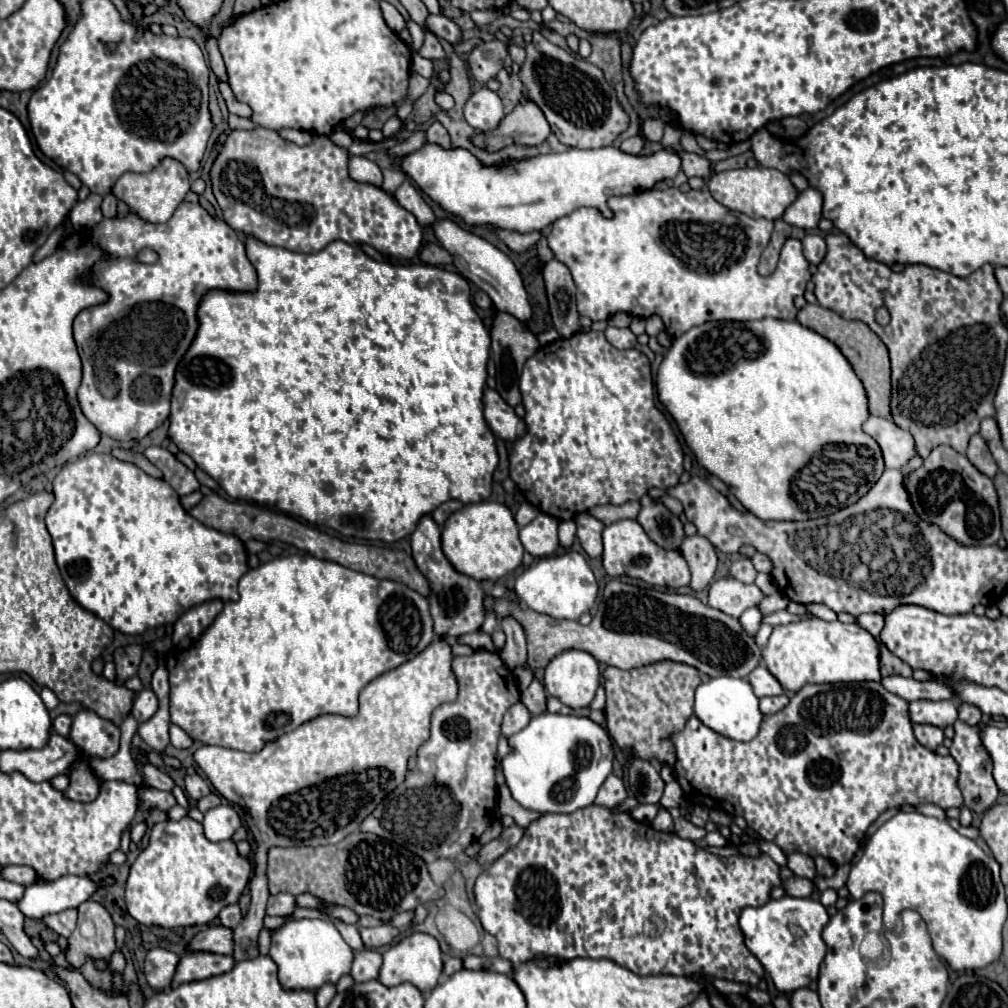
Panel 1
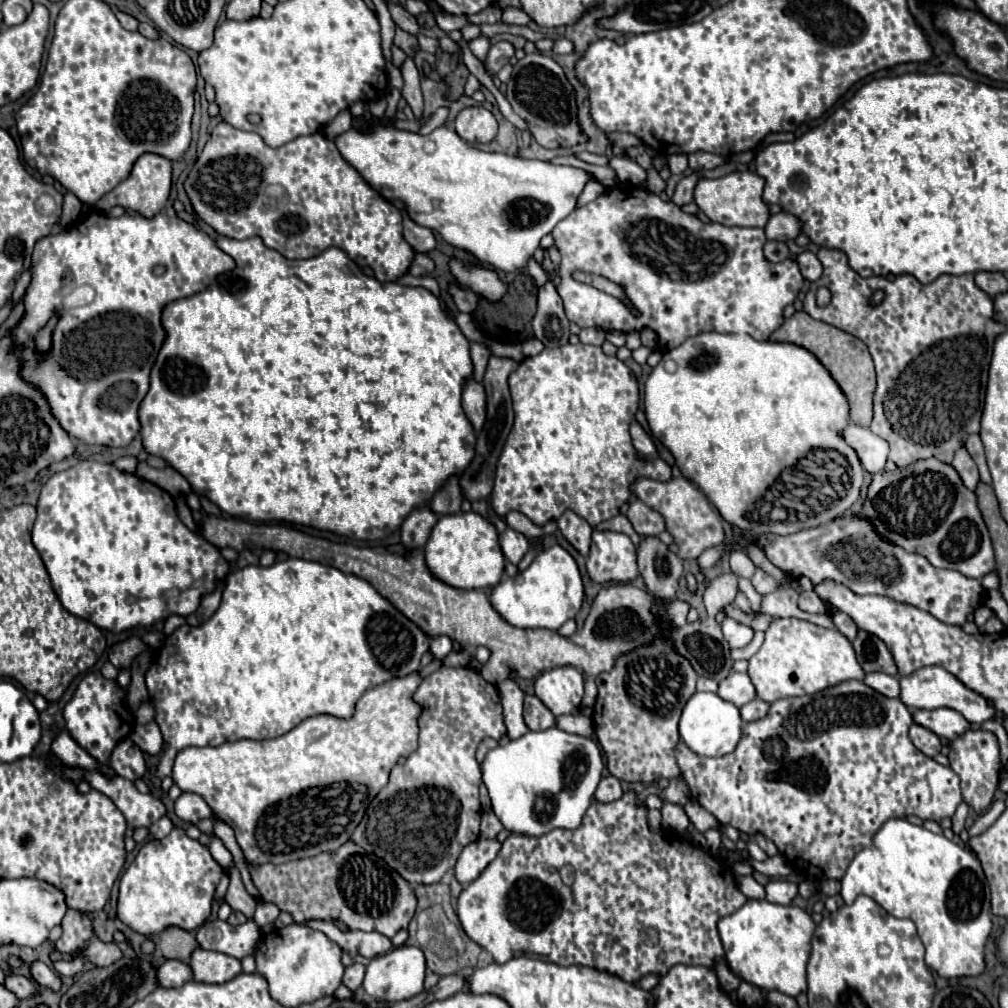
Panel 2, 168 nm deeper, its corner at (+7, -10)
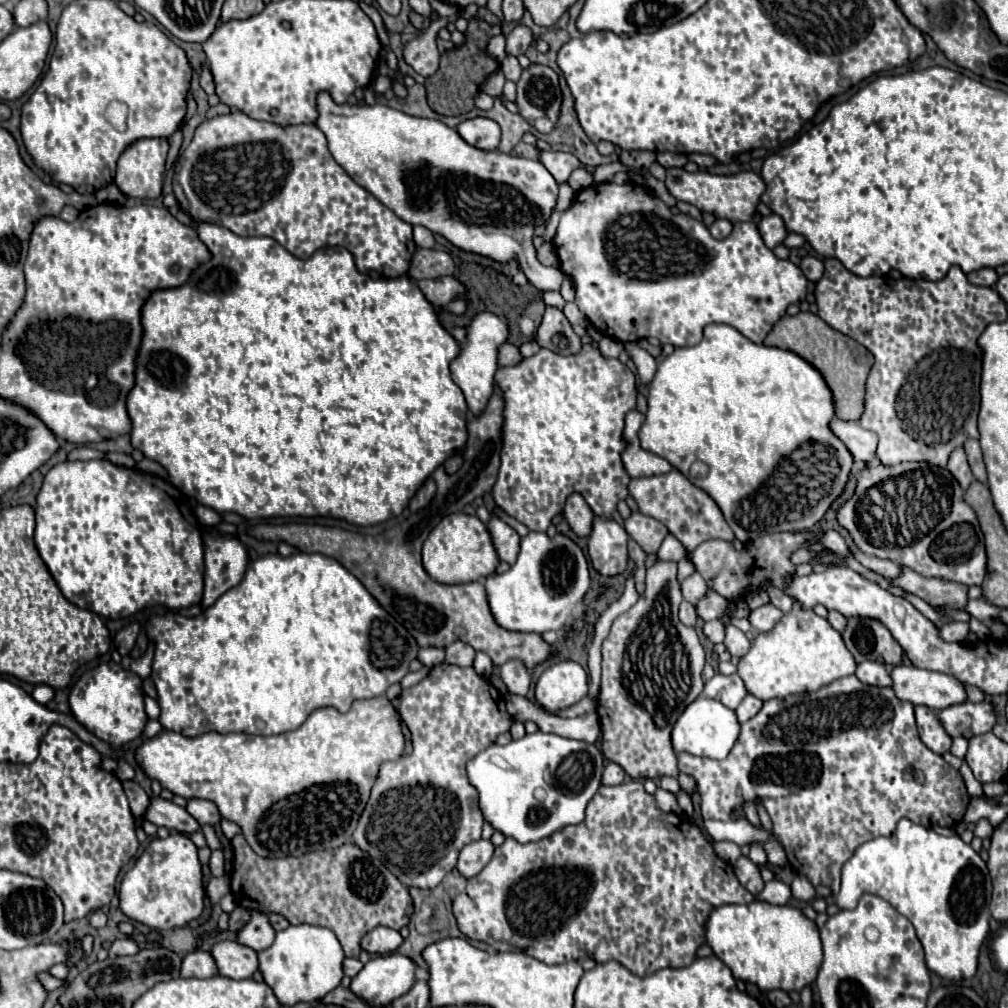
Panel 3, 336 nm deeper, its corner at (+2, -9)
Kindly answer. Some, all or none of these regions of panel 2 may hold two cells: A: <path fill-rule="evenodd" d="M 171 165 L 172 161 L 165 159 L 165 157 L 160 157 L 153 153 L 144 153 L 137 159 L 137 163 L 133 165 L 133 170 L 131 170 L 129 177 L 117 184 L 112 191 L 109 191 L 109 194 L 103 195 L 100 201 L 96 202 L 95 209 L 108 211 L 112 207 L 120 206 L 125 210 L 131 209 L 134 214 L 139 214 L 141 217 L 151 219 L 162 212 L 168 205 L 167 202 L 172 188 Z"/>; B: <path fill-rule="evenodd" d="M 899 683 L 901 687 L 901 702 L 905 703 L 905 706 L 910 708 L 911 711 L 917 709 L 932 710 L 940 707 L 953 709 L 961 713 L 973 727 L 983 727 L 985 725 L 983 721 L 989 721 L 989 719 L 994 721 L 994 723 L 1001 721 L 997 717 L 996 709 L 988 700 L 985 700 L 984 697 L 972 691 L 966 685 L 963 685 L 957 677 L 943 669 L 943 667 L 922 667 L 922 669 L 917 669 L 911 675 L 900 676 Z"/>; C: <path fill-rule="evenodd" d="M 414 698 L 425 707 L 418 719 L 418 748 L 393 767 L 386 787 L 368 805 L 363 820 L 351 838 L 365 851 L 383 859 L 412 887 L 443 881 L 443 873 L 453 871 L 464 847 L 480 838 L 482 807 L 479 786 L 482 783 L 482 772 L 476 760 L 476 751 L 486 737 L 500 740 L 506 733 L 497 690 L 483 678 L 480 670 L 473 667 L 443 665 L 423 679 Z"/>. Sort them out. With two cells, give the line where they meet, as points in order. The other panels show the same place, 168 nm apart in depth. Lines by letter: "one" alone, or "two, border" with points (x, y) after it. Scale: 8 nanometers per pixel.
A: one
B: one
C: one

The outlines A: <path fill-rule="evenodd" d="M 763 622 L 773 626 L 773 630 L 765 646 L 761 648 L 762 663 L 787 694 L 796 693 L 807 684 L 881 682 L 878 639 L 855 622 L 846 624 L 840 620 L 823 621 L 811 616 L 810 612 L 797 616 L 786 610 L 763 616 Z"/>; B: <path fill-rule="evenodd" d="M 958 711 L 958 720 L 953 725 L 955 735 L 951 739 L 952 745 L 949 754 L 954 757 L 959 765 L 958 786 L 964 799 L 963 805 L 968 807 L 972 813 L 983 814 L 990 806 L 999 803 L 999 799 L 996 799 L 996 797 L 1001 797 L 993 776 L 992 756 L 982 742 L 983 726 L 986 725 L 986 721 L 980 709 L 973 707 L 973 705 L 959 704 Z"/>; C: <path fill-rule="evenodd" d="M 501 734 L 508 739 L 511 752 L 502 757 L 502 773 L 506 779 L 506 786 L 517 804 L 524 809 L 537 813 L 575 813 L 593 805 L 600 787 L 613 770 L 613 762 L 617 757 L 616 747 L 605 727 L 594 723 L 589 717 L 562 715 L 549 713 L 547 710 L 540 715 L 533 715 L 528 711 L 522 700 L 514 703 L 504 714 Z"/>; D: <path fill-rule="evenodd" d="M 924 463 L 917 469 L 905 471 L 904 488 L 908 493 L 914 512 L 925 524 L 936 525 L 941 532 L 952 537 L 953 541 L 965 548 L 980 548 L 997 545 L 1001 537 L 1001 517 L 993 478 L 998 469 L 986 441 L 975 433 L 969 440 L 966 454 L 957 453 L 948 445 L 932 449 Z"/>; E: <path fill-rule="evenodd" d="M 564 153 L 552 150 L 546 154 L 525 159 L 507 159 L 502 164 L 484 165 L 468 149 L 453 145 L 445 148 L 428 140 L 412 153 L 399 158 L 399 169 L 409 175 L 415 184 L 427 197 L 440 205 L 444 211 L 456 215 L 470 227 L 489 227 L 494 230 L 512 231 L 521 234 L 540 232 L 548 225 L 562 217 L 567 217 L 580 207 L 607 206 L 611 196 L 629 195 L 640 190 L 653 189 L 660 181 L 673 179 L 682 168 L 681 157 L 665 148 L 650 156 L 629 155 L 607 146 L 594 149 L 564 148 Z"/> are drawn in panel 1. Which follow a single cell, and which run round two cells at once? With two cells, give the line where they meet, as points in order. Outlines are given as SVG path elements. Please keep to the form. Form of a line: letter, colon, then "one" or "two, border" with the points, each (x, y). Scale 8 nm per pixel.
A: two, border (810, 616), (807, 615), (799, 620), (792, 620), (785, 624), (773, 626)
B: two, border (958, 720), (964, 720), (970, 724), (984, 721)
C: two, border (533, 715), (526, 726), (506, 737)
D: two, border (965, 454), (983, 474), (992, 478)
E: one

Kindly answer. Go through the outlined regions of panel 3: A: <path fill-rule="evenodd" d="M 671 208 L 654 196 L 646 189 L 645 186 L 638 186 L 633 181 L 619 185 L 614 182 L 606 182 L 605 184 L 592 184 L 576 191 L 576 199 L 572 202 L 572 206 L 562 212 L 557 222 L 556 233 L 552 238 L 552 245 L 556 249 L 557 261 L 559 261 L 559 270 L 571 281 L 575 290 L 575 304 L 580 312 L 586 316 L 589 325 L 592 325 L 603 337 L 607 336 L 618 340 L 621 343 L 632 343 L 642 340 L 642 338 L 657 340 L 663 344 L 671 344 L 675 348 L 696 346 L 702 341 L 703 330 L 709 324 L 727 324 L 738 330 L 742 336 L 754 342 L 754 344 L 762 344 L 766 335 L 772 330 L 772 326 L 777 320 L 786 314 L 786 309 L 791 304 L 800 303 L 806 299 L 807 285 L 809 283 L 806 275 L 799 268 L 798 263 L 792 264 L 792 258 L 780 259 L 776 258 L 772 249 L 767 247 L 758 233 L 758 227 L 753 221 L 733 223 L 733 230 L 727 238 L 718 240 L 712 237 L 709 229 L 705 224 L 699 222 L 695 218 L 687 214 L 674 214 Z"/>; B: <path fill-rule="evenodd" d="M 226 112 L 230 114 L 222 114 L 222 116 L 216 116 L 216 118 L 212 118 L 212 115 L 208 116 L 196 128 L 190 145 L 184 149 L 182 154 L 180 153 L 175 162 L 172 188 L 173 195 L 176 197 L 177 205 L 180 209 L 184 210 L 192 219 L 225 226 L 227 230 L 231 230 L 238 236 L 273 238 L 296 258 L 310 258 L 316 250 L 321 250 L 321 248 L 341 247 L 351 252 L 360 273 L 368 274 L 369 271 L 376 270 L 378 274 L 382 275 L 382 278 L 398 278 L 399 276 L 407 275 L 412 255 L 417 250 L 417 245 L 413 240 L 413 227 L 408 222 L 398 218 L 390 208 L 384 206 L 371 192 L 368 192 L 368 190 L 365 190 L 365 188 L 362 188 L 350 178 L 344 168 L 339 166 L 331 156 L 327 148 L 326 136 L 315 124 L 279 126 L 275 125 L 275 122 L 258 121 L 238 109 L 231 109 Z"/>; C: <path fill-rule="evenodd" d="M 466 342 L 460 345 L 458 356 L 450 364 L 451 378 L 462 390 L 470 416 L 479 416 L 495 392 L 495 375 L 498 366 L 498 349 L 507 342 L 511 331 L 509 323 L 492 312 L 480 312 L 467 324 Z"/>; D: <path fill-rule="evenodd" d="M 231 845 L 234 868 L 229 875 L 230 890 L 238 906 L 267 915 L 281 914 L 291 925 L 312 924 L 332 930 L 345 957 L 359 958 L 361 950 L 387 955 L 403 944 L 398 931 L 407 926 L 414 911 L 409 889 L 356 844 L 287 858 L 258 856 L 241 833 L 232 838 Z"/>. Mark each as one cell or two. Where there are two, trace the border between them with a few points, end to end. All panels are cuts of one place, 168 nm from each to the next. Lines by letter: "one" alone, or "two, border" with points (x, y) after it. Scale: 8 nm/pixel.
A: one
B: one
C: one
D: two, border (398, 930), (382, 924), (374, 927), (360, 939), (361, 949)

